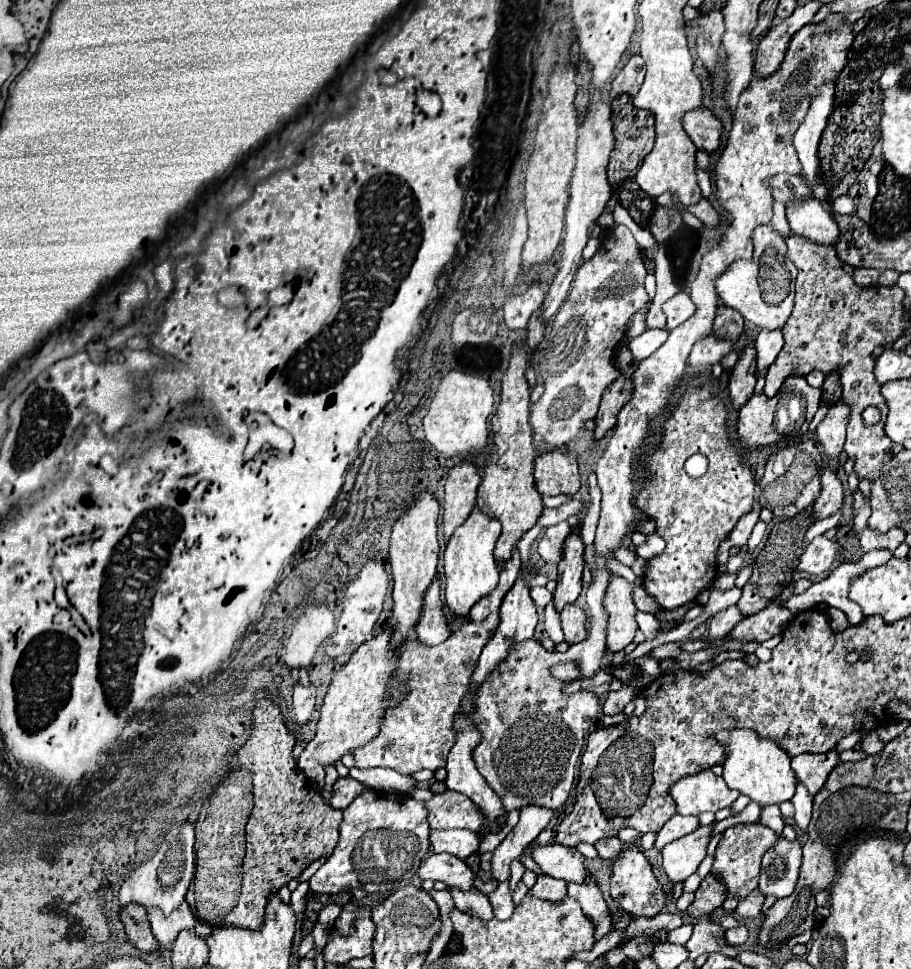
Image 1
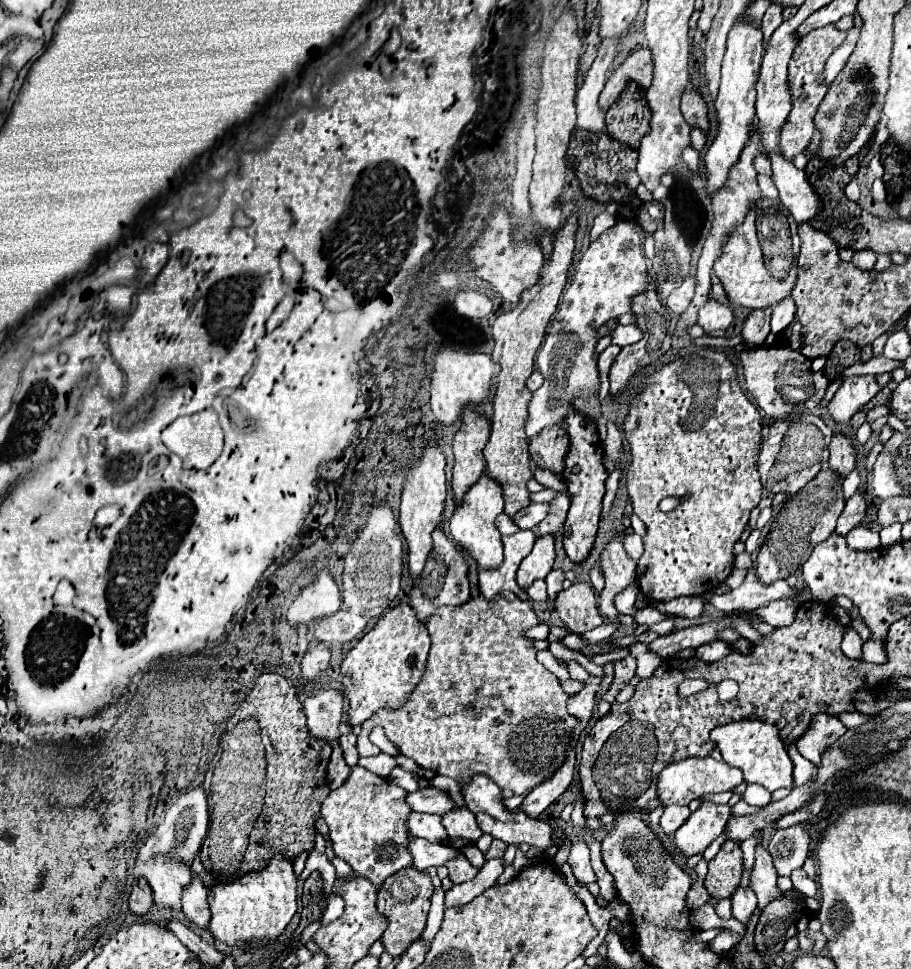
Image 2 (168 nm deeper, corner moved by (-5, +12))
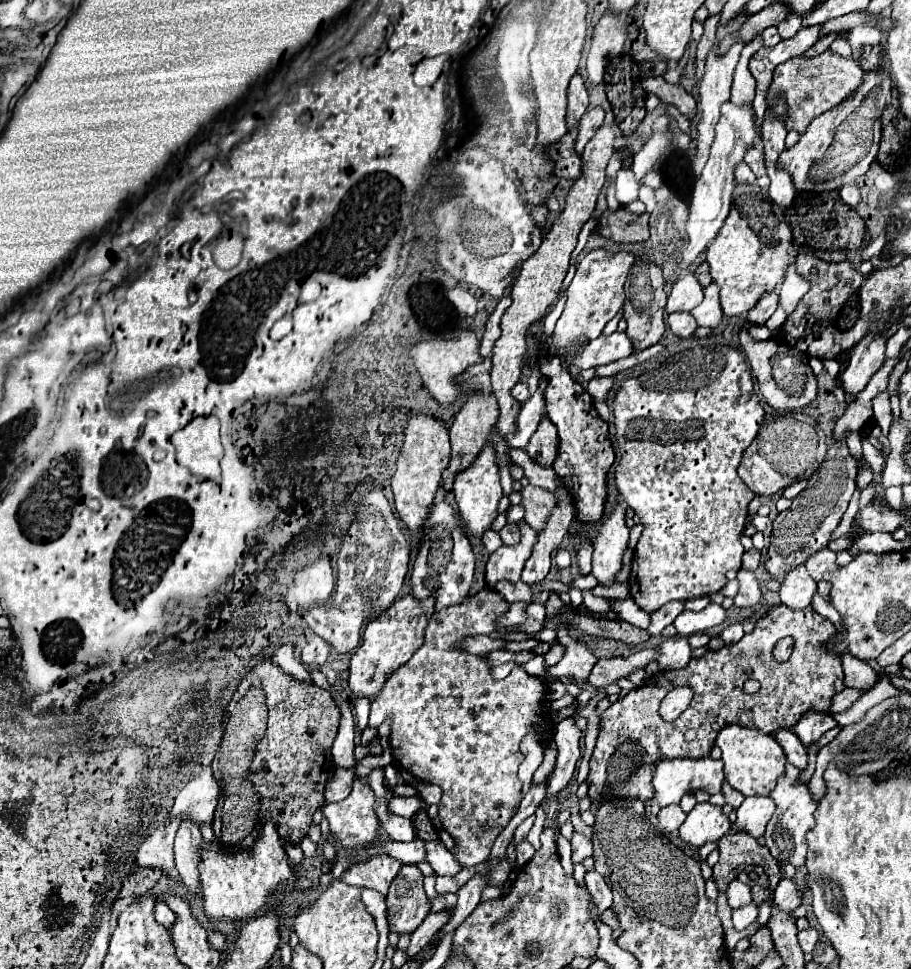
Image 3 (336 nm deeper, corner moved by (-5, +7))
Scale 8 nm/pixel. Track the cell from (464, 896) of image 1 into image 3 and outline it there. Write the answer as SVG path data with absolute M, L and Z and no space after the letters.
M426 841L426 861L432 865L436 875L456 875L462 865L440 841Z

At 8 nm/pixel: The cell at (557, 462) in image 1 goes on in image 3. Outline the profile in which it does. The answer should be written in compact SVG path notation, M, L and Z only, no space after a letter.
M542 417L536 433L530 437L528 455L542 467L554 463L558 455L558 435L556 435L556 425L548 417Z

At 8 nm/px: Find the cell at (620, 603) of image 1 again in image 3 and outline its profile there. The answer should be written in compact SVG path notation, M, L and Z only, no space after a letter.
M618 503L610 515L602 521L602 527L594 539L592 555L592 575L602 585L612 585L614 575L622 567L622 553L628 547L628 527L626 527L626 507Z

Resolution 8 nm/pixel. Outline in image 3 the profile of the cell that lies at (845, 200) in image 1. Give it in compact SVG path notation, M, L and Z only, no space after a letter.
M856 183L842 185L842 189L838 191L838 195L840 195L840 199L842 199L846 205L850 205L850 207L856 207L858 201L860 201L860 189L858 189Z

